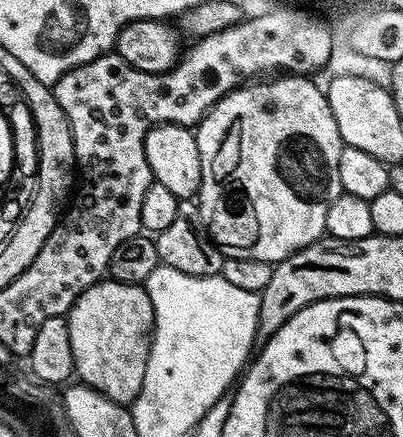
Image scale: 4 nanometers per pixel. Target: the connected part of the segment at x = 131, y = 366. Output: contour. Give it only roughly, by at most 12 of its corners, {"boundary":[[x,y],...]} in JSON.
{"boundary":[[100,281],[65,316],[78,382],[141,393],[155,330],[146,286]]}

